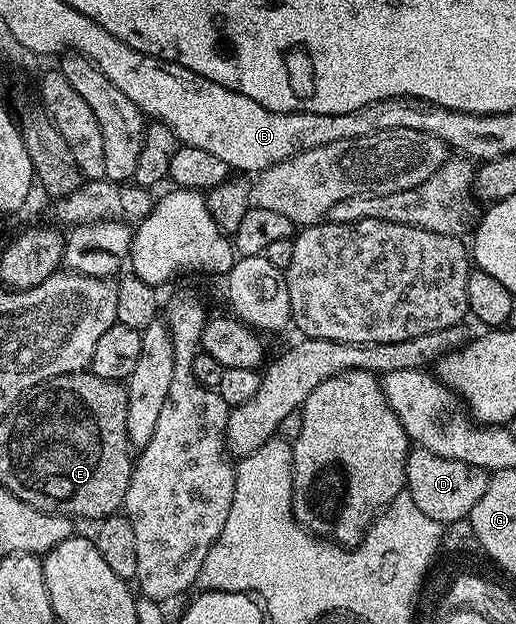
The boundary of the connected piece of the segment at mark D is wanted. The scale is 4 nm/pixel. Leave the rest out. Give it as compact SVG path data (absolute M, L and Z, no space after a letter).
M419 447L408 450L406 463L406 491L418 503L418 511L430 515L430 519L447 523L467 518L468 512L486 495L489 470L474 467L470 463L462 463L458 459L442 459L442 455L434 455Z

